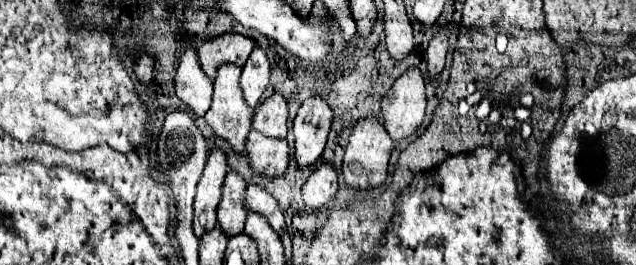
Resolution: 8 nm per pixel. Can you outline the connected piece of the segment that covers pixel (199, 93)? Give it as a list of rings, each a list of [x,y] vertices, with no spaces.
[[[186,43],[186,51],[180,57],[180,65],[174,77],[174,89],[176,97],[184,101],[198,117],[206,115],[210,103],[212,103],[212,83],[204,75],[196,51]]]

